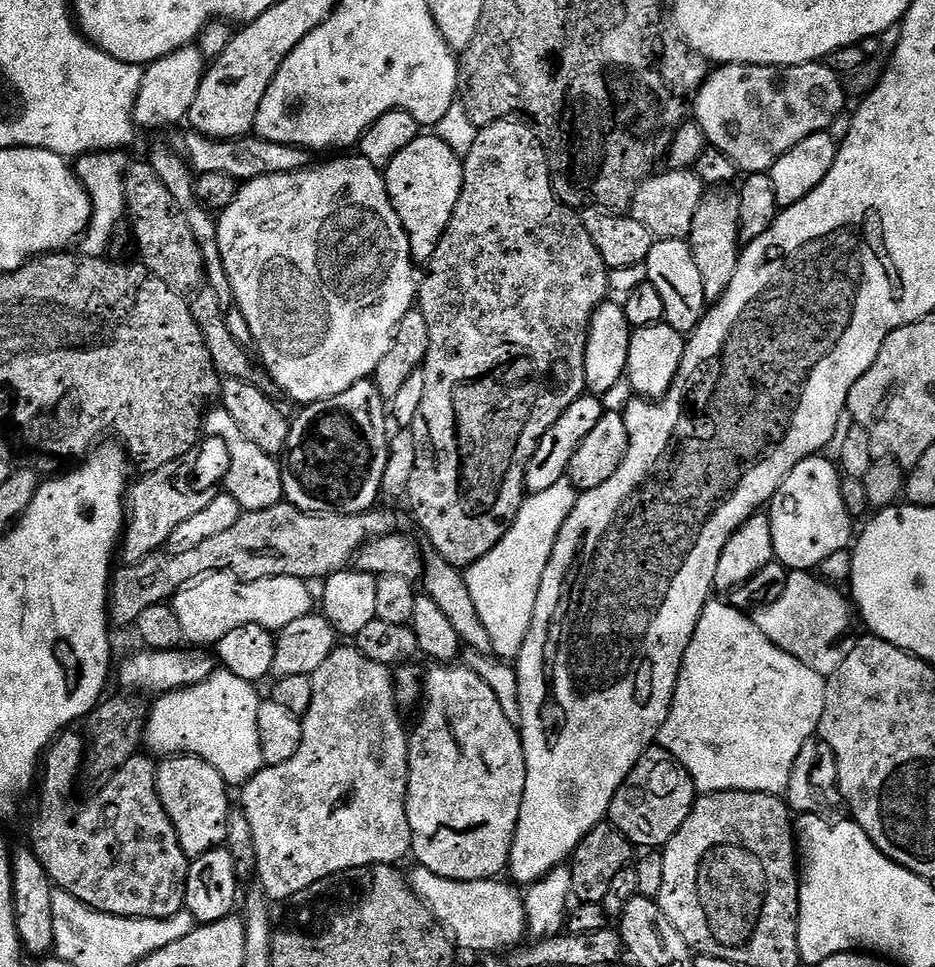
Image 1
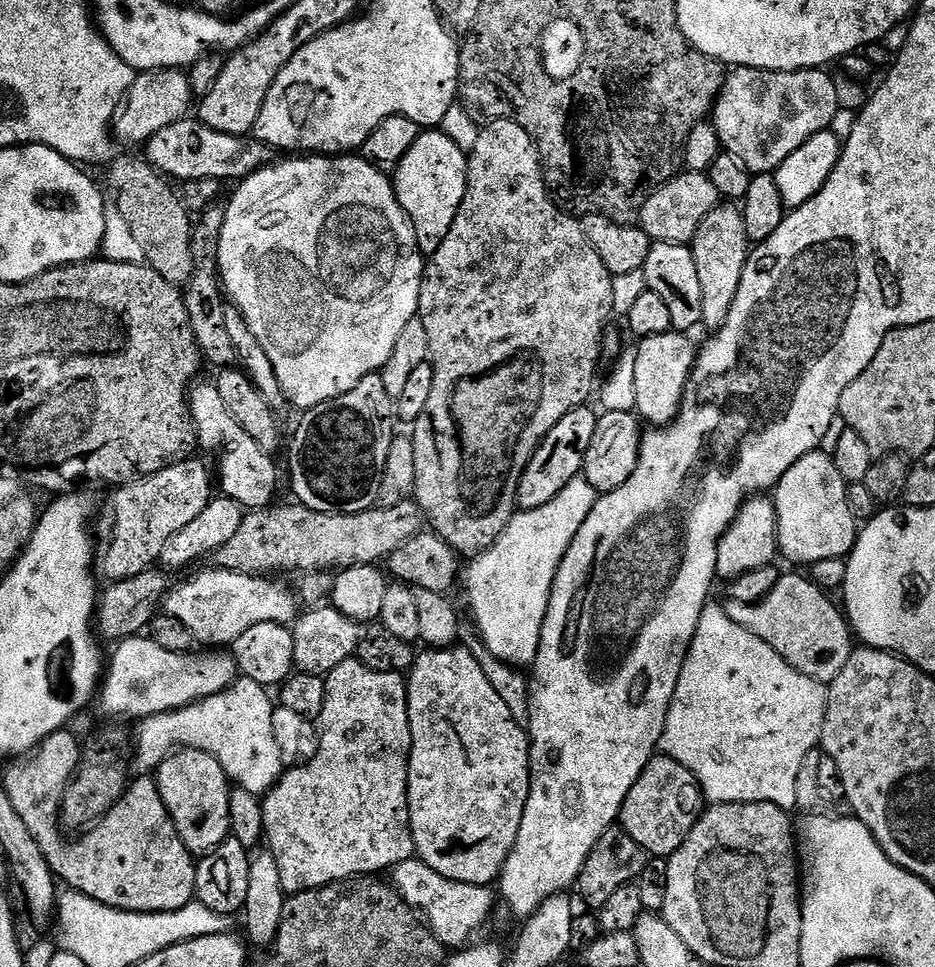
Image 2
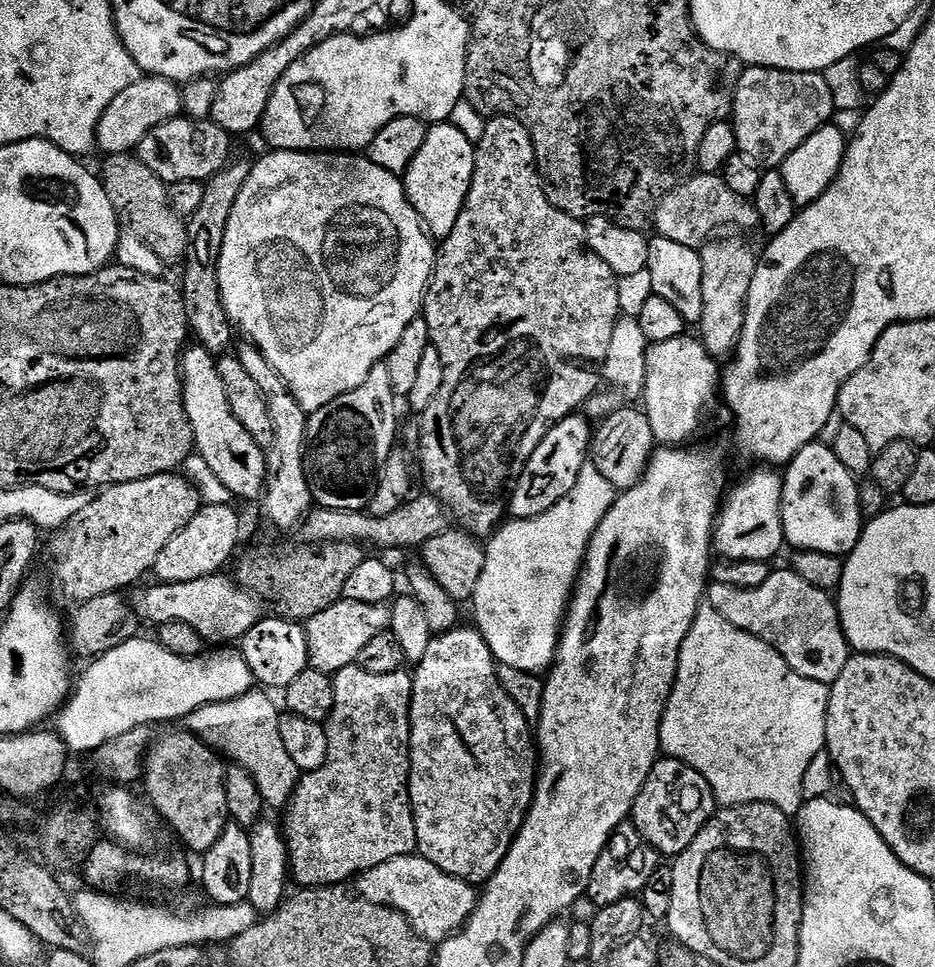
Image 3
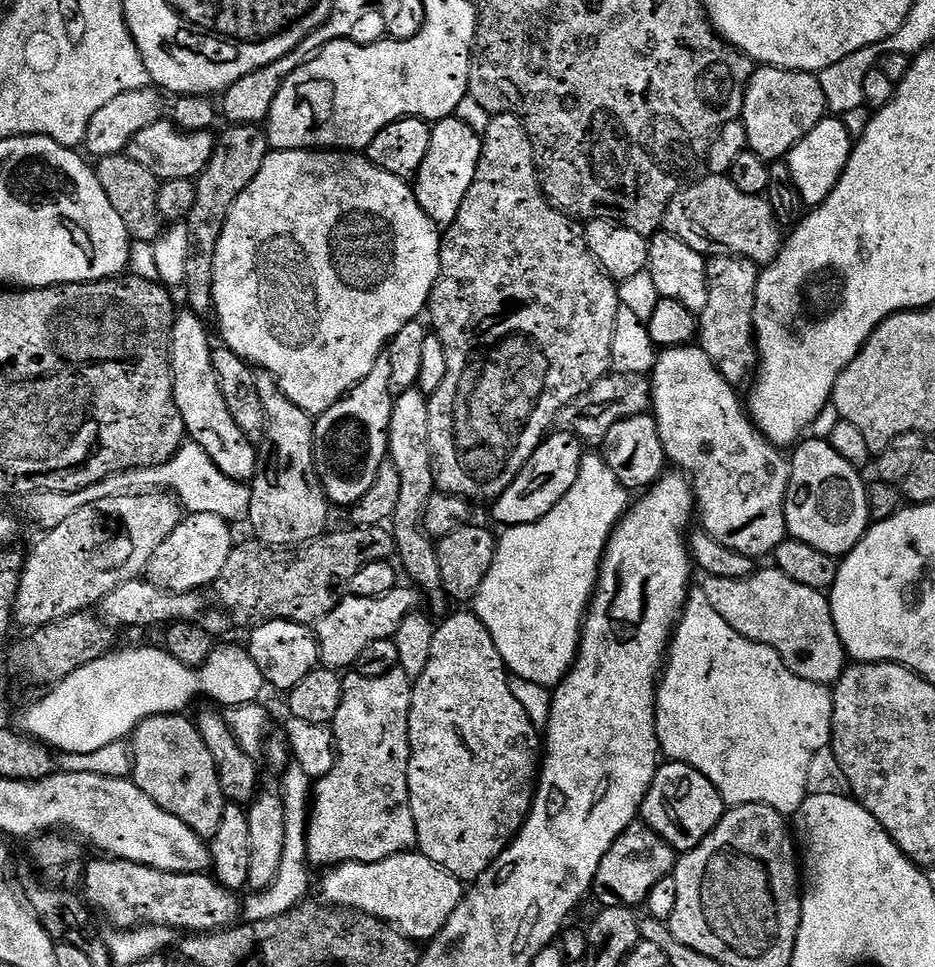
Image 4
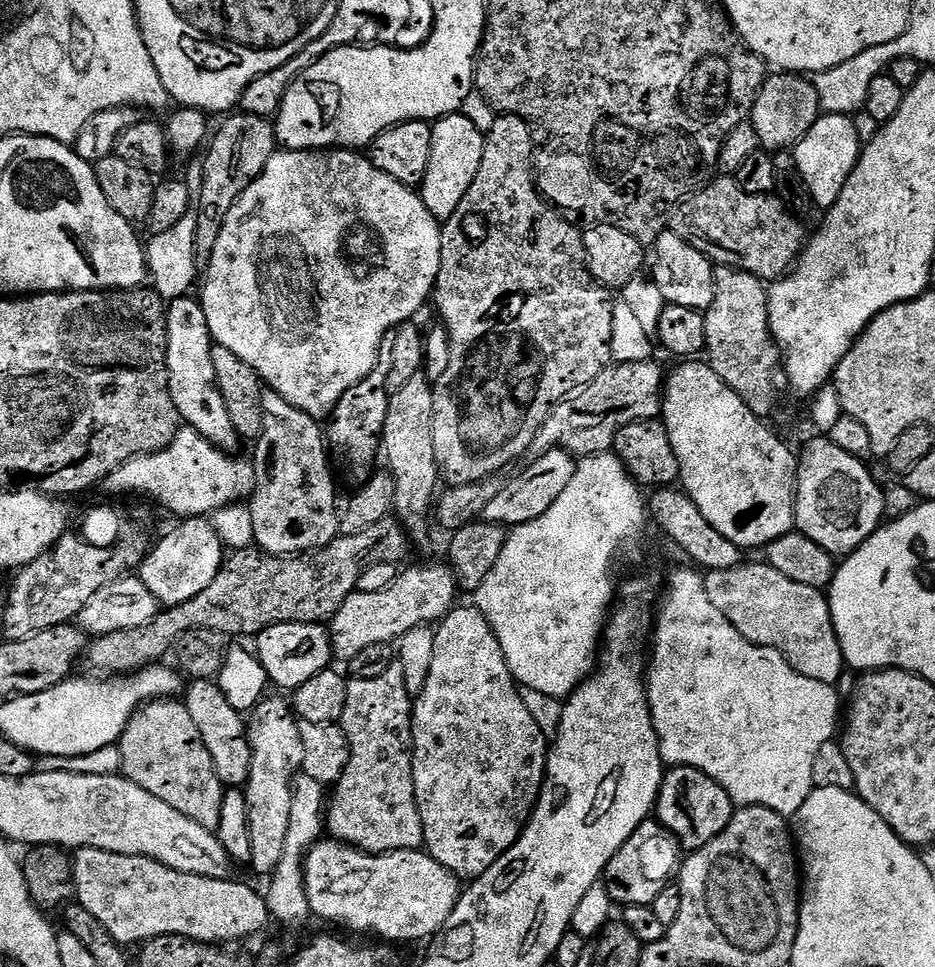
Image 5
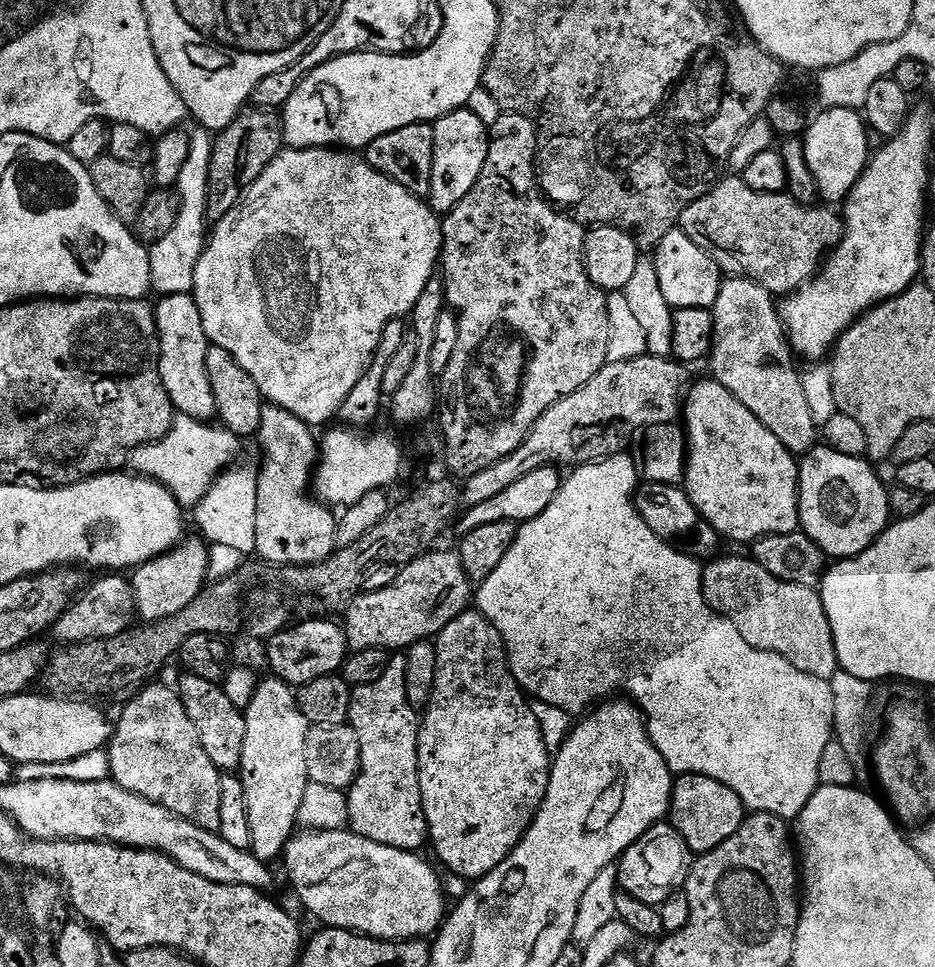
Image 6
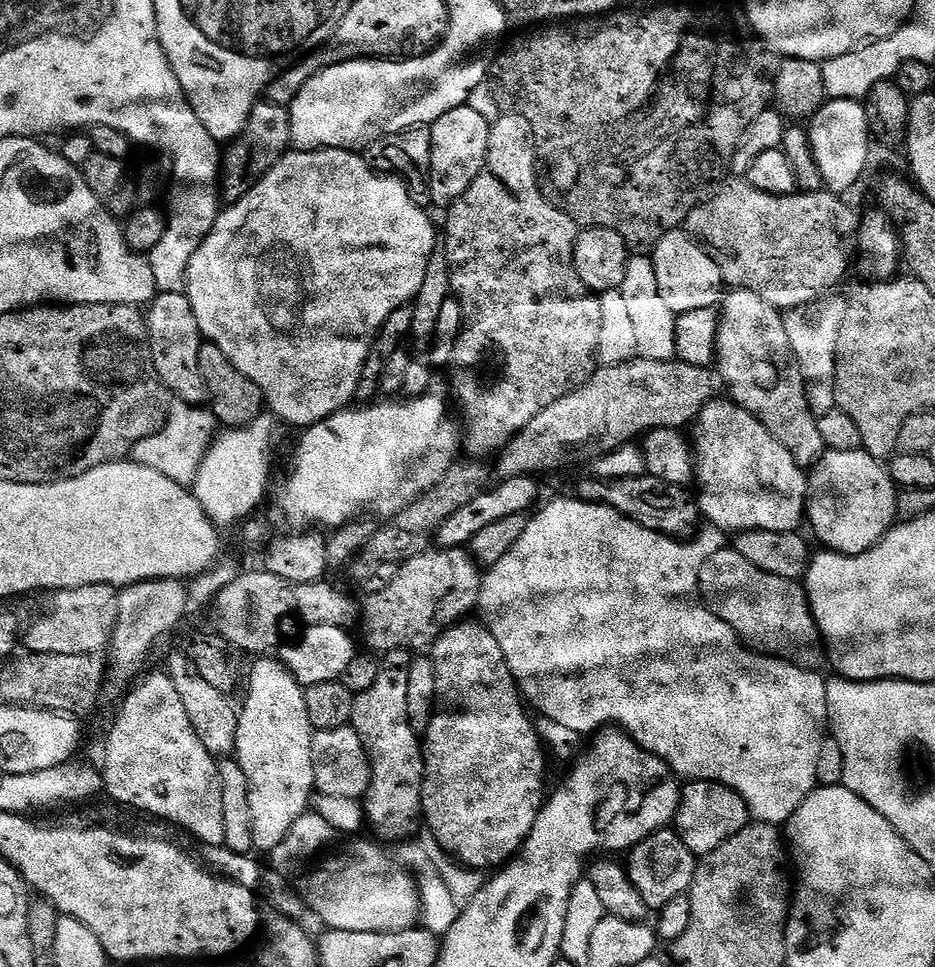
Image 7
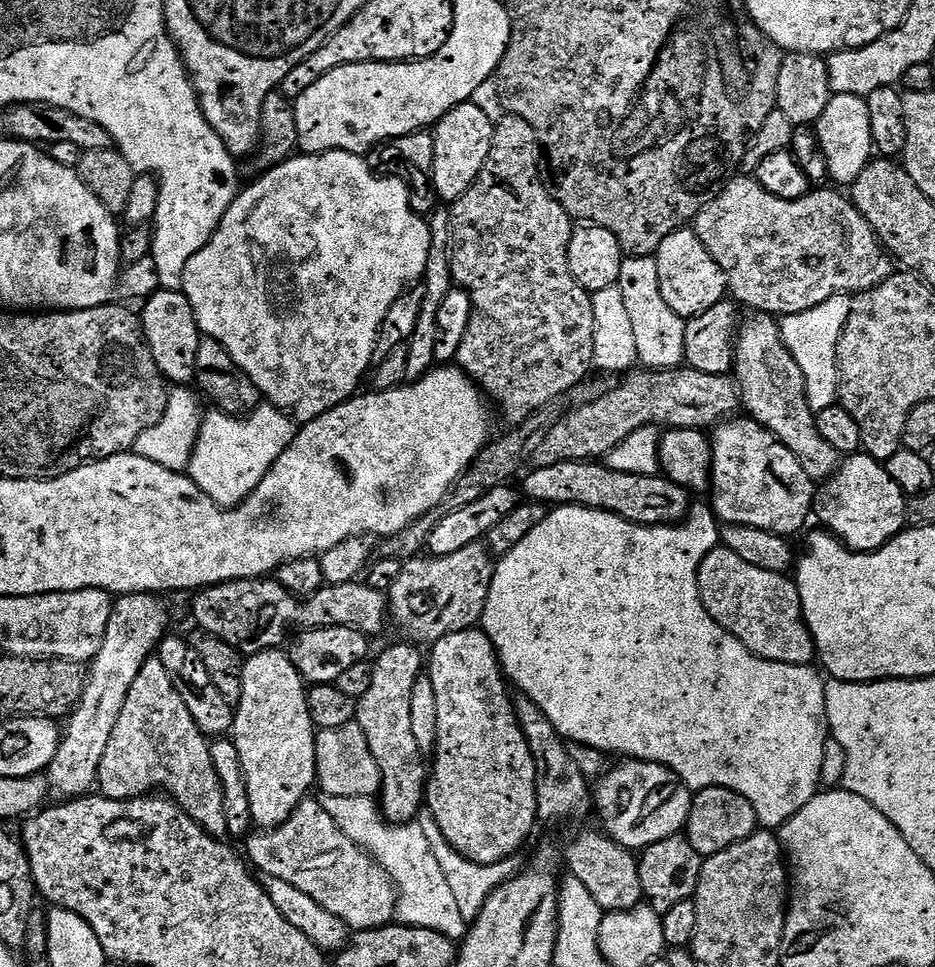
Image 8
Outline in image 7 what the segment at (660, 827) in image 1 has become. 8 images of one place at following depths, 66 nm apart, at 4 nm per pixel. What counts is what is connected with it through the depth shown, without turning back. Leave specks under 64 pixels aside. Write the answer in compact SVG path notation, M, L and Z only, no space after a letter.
M693 780L683 785L674 828L697 858L709 856L714 850L718 850L722 842L741 832L748 823L750 817L746 802L734 790L709 780Z

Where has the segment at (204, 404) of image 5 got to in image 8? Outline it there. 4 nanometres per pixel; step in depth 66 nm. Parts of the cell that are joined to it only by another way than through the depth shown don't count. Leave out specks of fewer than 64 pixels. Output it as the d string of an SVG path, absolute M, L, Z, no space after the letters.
M157 290L153 296L143 301L142 323L144 337L154 354L154 362L165 381L172 386L188 386L196 379L196 359L202 333L194 318L194 310L184 297L183 291L165 292Z

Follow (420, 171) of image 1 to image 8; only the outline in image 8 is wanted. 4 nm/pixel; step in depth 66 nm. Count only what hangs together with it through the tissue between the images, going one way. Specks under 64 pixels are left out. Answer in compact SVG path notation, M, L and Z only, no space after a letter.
M470 102L454 106L435 124L432 132L432 141L434 142L432 188L441 201L455 202L458 198L462 198L462 194L466 194L466 190L470 190L470 186L478 178L478 174L486 162L486 154L490 154L493 127L494 121L486 118L486 114L482 114L482 110L478 110L478 106L474 106Z

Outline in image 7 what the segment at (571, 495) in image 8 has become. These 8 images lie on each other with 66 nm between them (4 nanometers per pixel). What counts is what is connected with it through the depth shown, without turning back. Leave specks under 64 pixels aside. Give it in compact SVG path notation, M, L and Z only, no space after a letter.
M587 474L576 484L575 499L585 504L605 504L648 530L672 539L685 540L696 535L702 522L699 501L687 492L683 485L663 482L662 479L647 474L616 480L604 480L602 477Z

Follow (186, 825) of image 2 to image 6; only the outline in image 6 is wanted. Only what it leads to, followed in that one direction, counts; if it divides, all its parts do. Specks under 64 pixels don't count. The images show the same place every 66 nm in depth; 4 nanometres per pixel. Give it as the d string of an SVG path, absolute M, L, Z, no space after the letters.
M152 682L141 687L131 697L132 700L120 712L120 721L115 721L110 732L106 751L110 758L111 779L115 780L122 790L130 790L190 822L194 826L202 826L207 832L219 832L222 826L222 782L221 771L210 762L202 741L198 738L198 730L190 723L186 714L186 706L182 706L182 698L175 687L167 688L161 682Z

